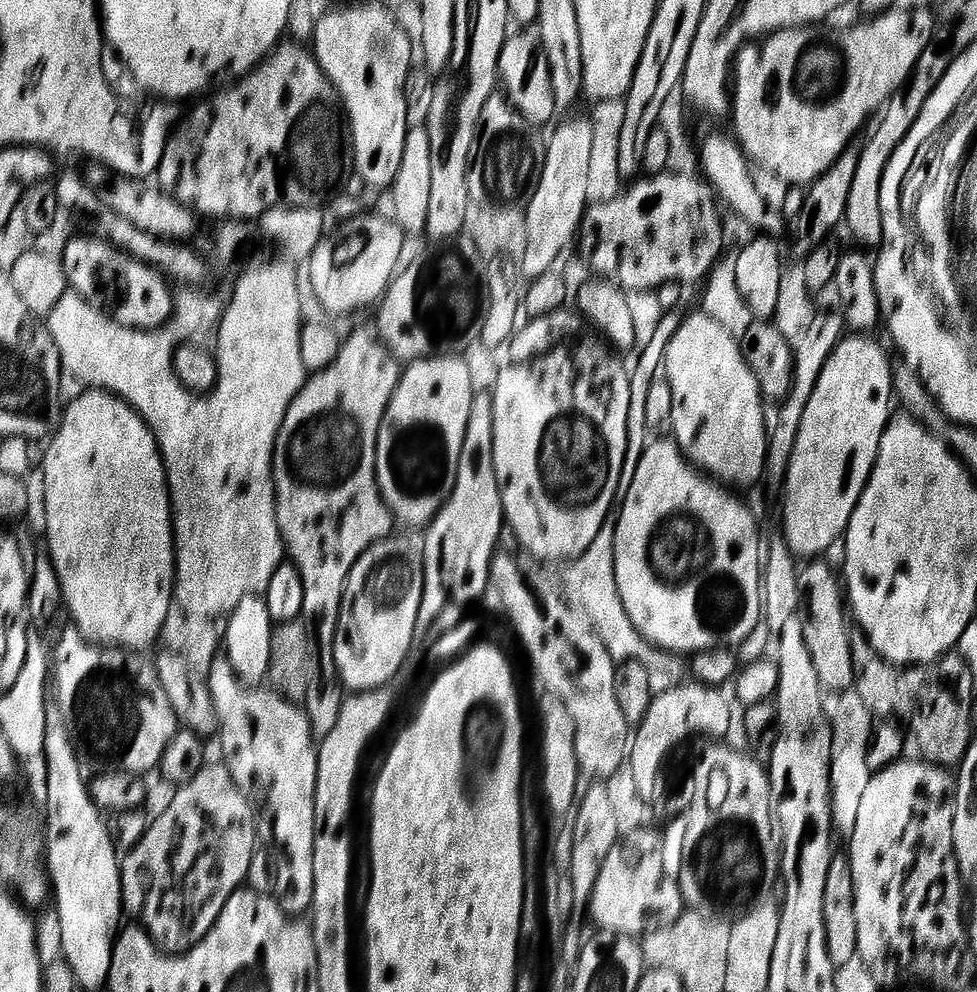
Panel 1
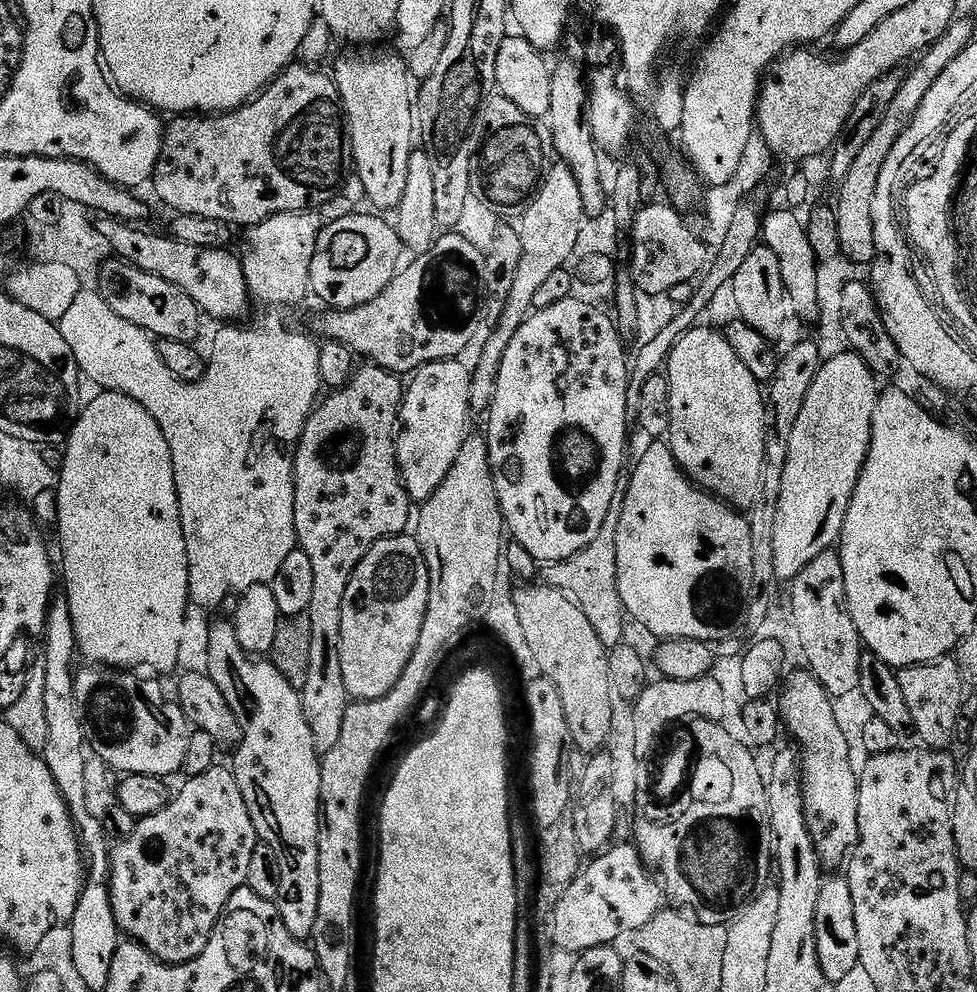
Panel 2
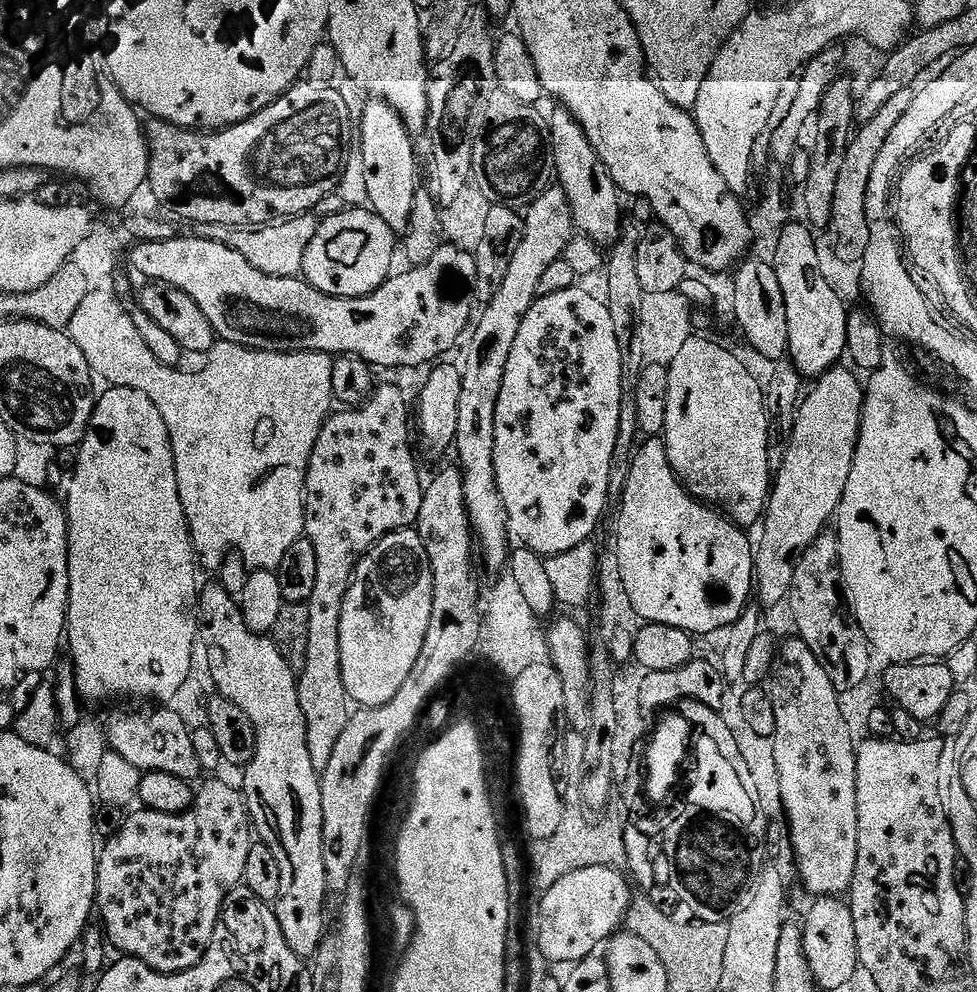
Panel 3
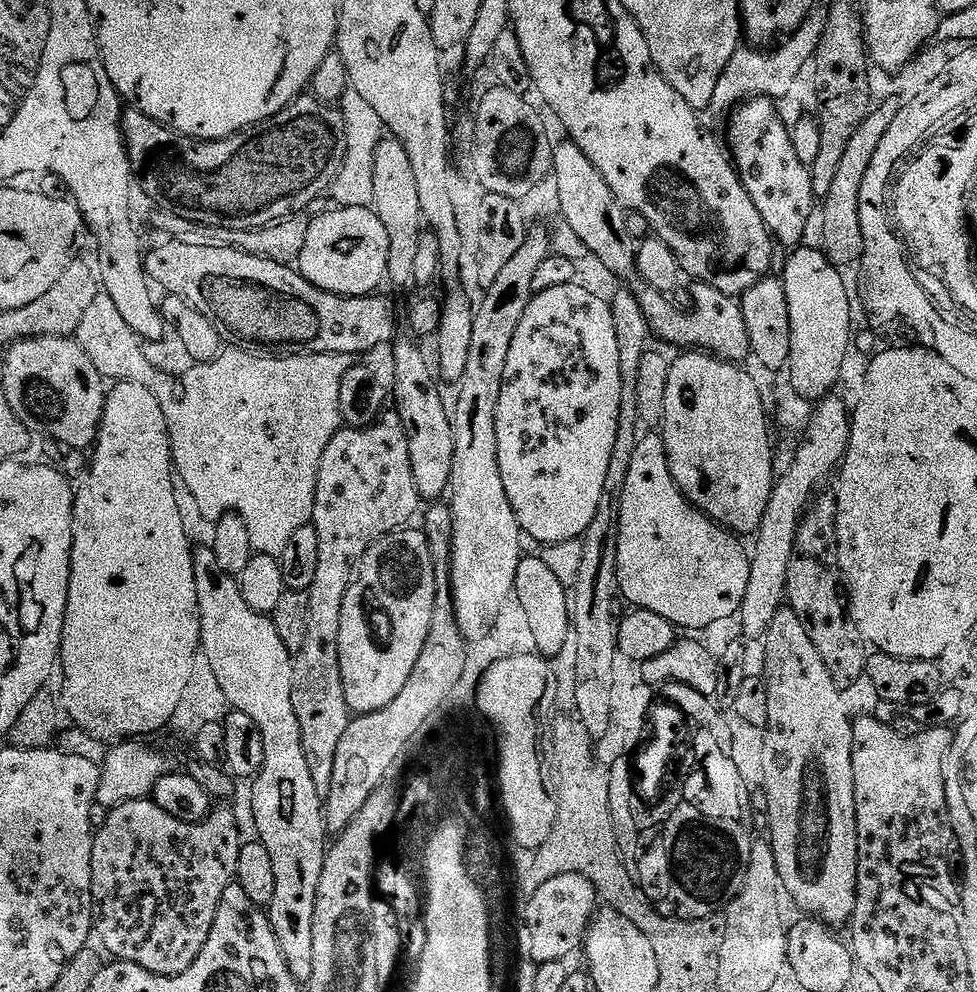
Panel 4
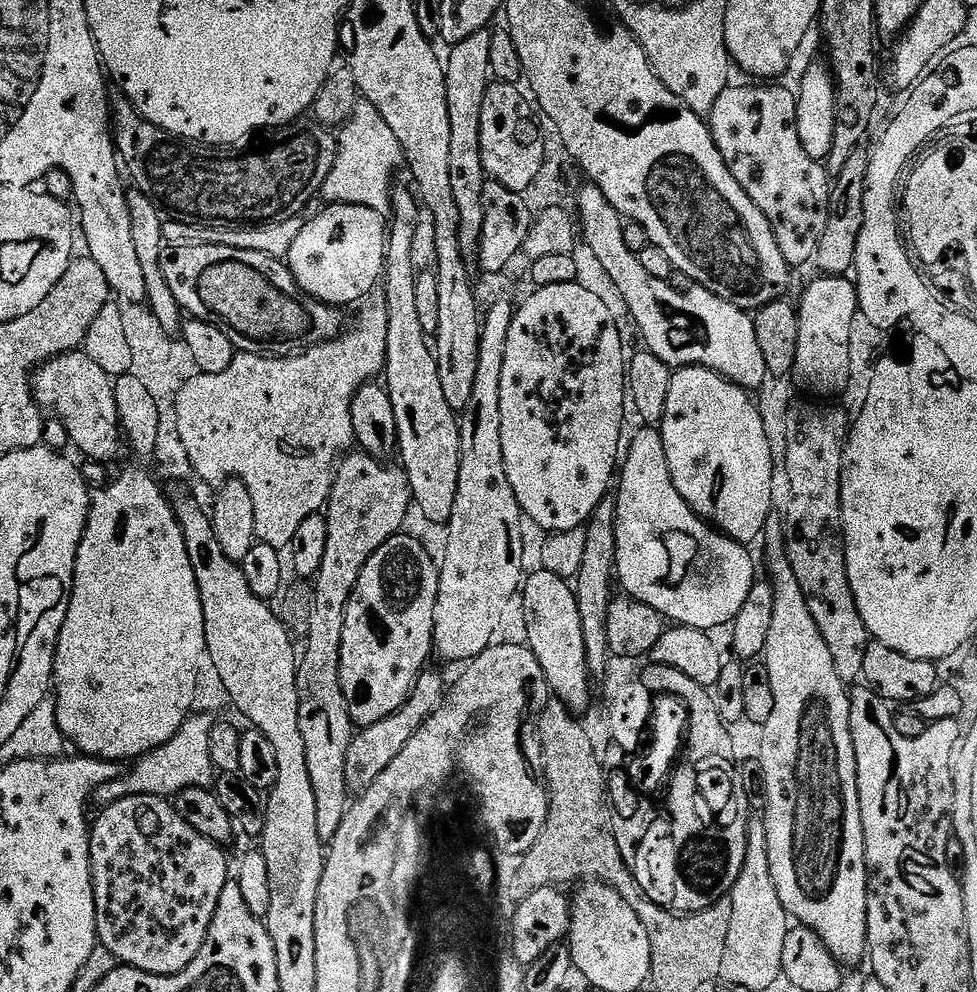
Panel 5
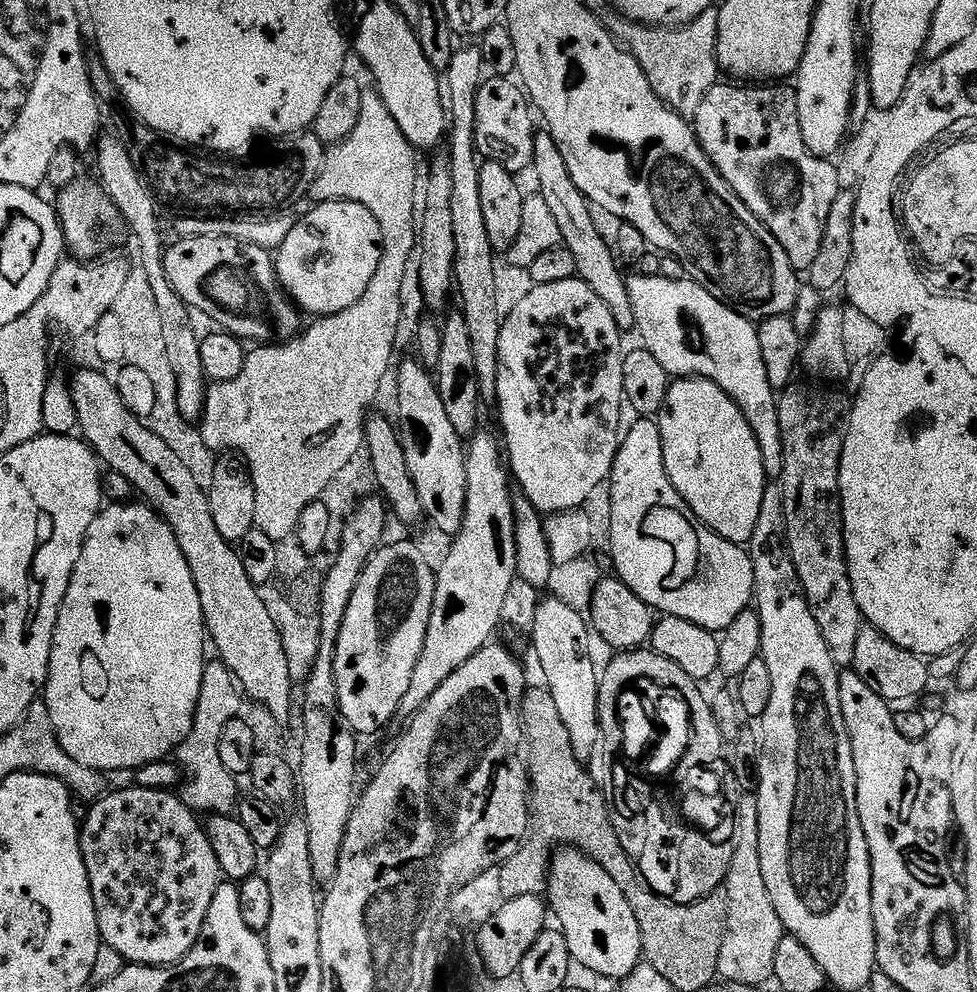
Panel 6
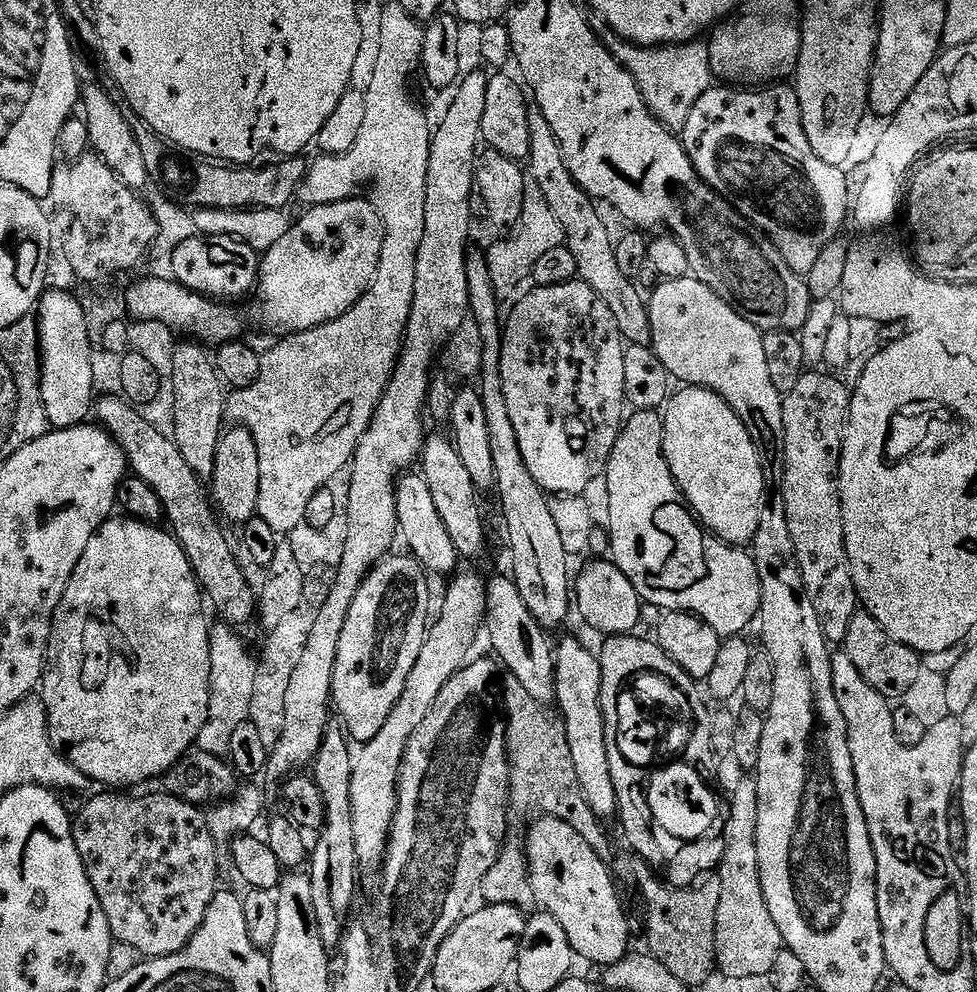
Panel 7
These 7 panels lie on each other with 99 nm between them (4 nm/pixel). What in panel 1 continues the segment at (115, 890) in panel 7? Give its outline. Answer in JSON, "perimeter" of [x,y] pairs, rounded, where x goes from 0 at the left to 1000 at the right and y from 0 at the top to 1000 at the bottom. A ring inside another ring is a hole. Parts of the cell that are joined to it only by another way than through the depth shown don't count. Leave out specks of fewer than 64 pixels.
{"perimeter":[[[211,772],[192,789],[183,791],[179,798],[180,803],[161,827],[153,830],[146,845],[130,856],[123,873],[128,920],[139,926],[136,928],[169,962],[187,962],[209,949],[219,929],[223,929],[231,909],[251,894],[258,863],[264,858],[263,816],[237,787],[232,773]]]}

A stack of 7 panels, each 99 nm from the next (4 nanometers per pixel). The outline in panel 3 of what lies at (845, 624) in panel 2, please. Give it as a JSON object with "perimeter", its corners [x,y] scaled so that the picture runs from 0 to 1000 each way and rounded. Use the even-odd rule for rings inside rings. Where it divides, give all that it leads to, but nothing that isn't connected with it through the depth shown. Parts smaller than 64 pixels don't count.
{"perimeter":[[[845,534],[823,555],[813,575],[809,610],[815,633],[819,636],[816,637],[818,644],[829,651],[841,675],[850,679],[850,688],[854,688],[857,698],[867,700],[887,688],[895,658],[882,635],[876,630],[876,622],[866,616],[860,584],[861,547],[861,541],[855,535]]]}

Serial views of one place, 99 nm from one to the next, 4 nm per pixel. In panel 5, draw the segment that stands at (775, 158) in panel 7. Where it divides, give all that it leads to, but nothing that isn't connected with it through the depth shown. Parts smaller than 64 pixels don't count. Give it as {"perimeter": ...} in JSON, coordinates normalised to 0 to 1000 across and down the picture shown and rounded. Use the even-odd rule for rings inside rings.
{"perimeter":[[[762,83],[758,89],[746,87],[731,103],[723,124],[751,179],[768,196],[772,208],[784,216],[809,268],[830,267],[835,260],[841,232],[845,232],[852,185],[840,162],[821,151],[815,126],[816,94],[797,89],[794,83]]]}

